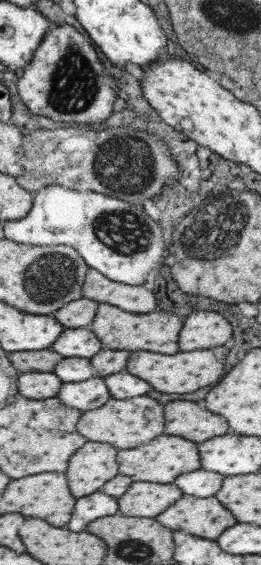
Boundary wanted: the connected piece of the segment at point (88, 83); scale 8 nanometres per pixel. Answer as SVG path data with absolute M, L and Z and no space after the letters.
M65 24L45 31L30 61L19 71L17 90L30 111L70 125L100 123L112 113L118 89L96 48L78 29Z

